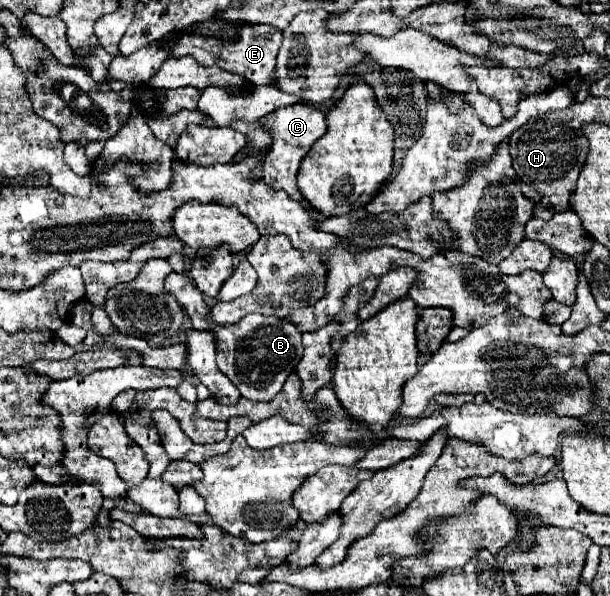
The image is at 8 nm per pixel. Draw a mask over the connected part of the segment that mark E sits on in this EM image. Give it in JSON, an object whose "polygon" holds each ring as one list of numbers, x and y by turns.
{"polygon":[[245,24,241,26,239,40,223,40,217,36,201,36,201,34,181,34,181,38,169,42,169,50,173,56,191,54,203,66,219,66,233,74,247,78,255,86,275,84,275,58,281,46,281,30,265,26,265,24]]}

